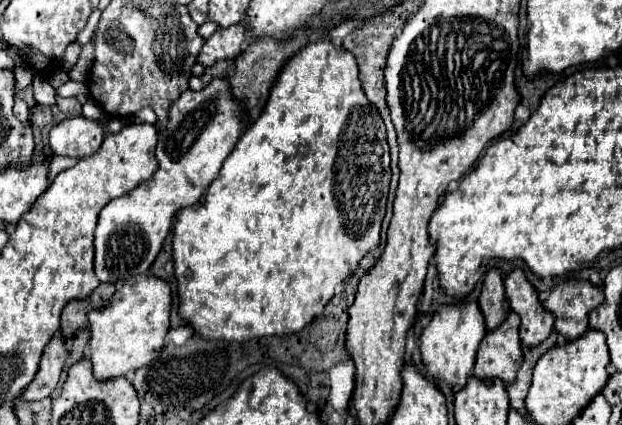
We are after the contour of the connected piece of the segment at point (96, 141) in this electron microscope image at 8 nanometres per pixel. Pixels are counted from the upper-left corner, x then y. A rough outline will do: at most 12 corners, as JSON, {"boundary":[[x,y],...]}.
{"boundary":[[66,118],[50,130],[54,154],[92,156],[106,136],[100,122]]}

